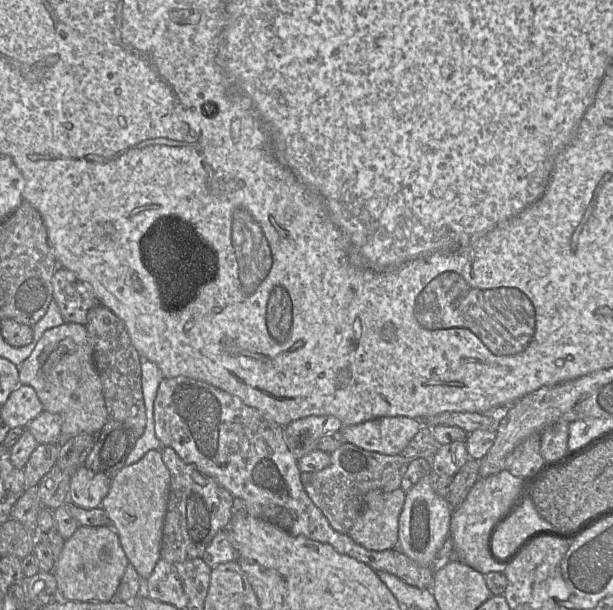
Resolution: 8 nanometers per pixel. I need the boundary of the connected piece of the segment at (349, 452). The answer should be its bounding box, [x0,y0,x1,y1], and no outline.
[301,442,410,534]

